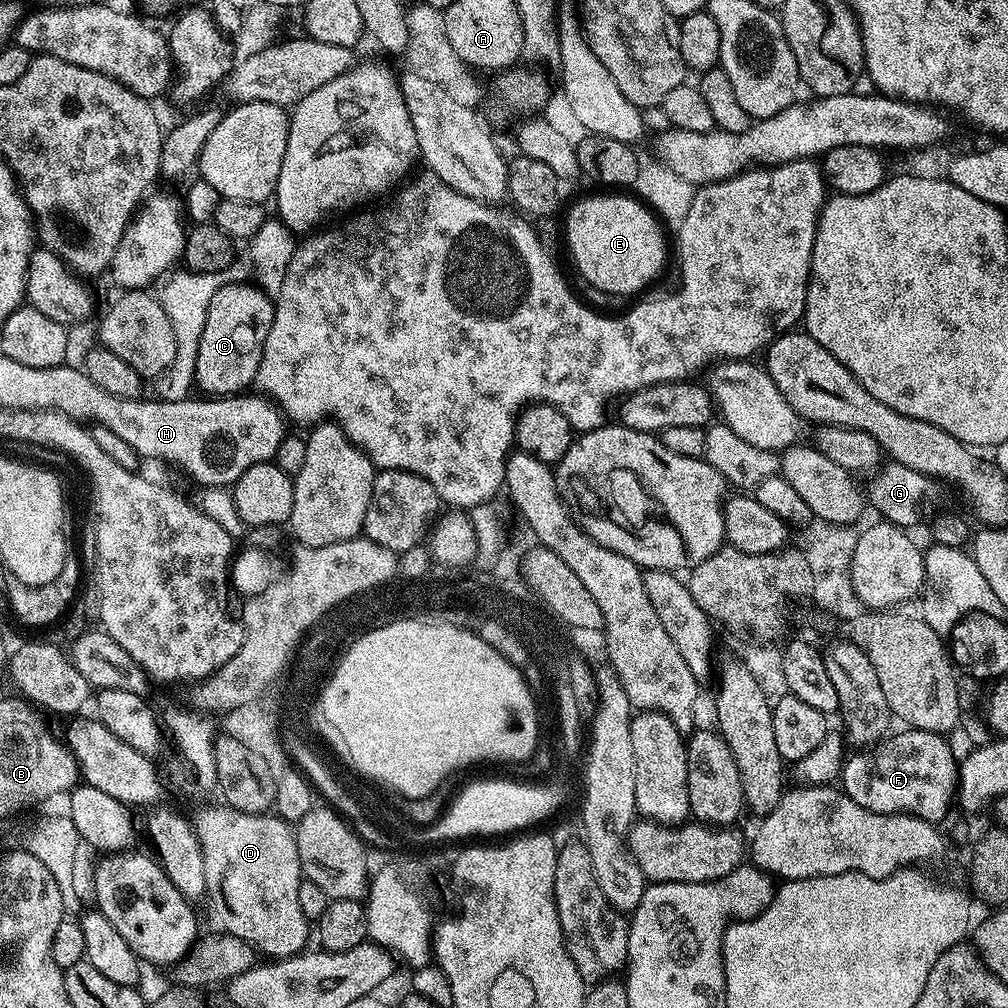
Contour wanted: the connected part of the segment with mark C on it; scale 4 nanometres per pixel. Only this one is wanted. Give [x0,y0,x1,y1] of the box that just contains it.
[195,283,276,397]

